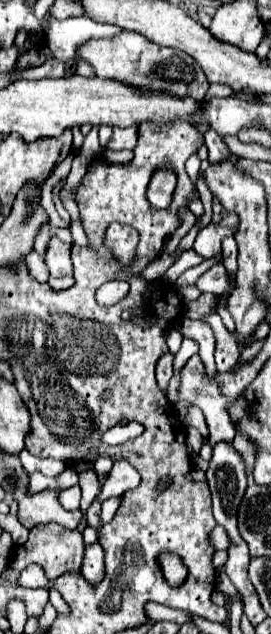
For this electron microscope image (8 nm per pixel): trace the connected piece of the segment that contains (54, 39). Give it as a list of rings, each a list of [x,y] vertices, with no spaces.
[[[77,16],[67,20],[55,20],[49,18],[49,26],[45,30],[45,42],[51,54],[65,62],[75,58],[75,46],[81,46],[89,38],[109,38],[123,32],[123,28],[107,26],[107,24],[95,24],[91,18]]]

